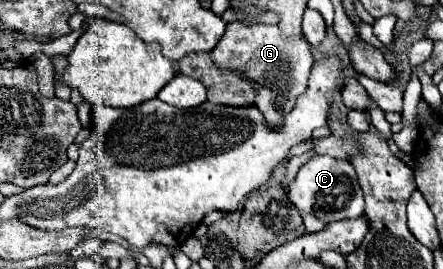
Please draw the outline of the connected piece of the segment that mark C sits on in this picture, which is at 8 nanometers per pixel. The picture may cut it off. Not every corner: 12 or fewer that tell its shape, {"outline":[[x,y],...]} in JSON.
{"outline":[[316,155],[288,185],[288,201],[324,223],[364,215],[348,161]]}

